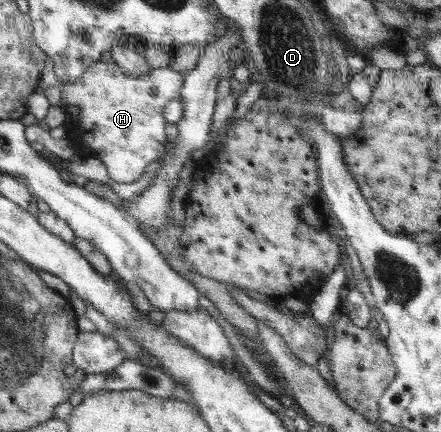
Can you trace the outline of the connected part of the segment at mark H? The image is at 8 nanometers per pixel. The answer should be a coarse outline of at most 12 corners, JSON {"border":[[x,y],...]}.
{"border":[[109,58],[60,88],[76,154],[132,183],[168,148],[184,75]]}

